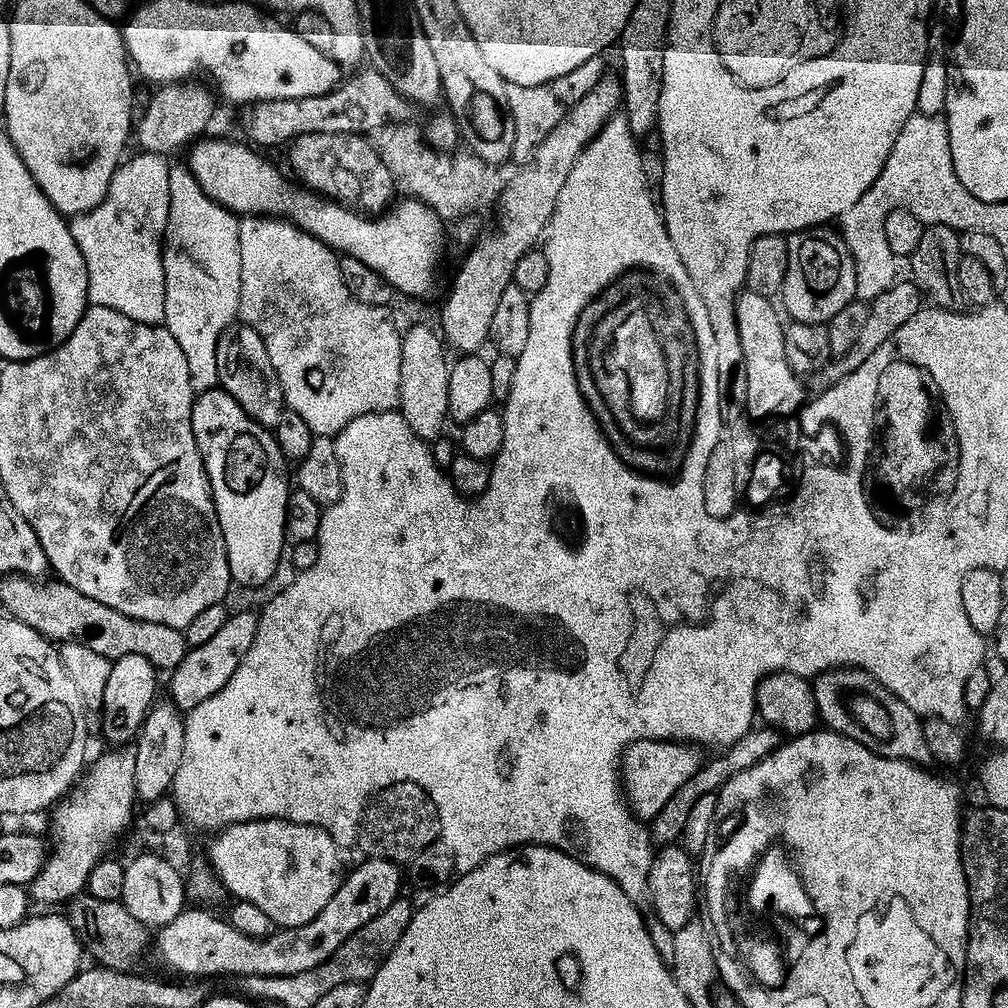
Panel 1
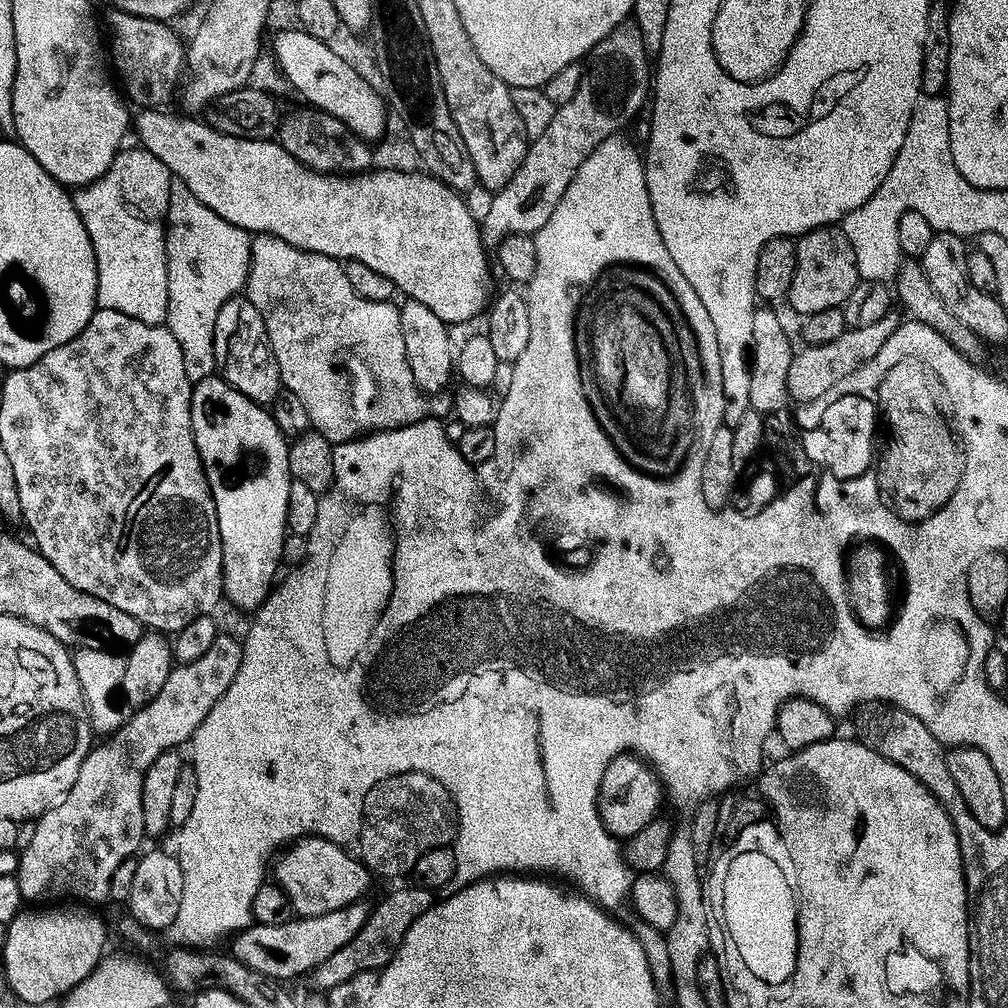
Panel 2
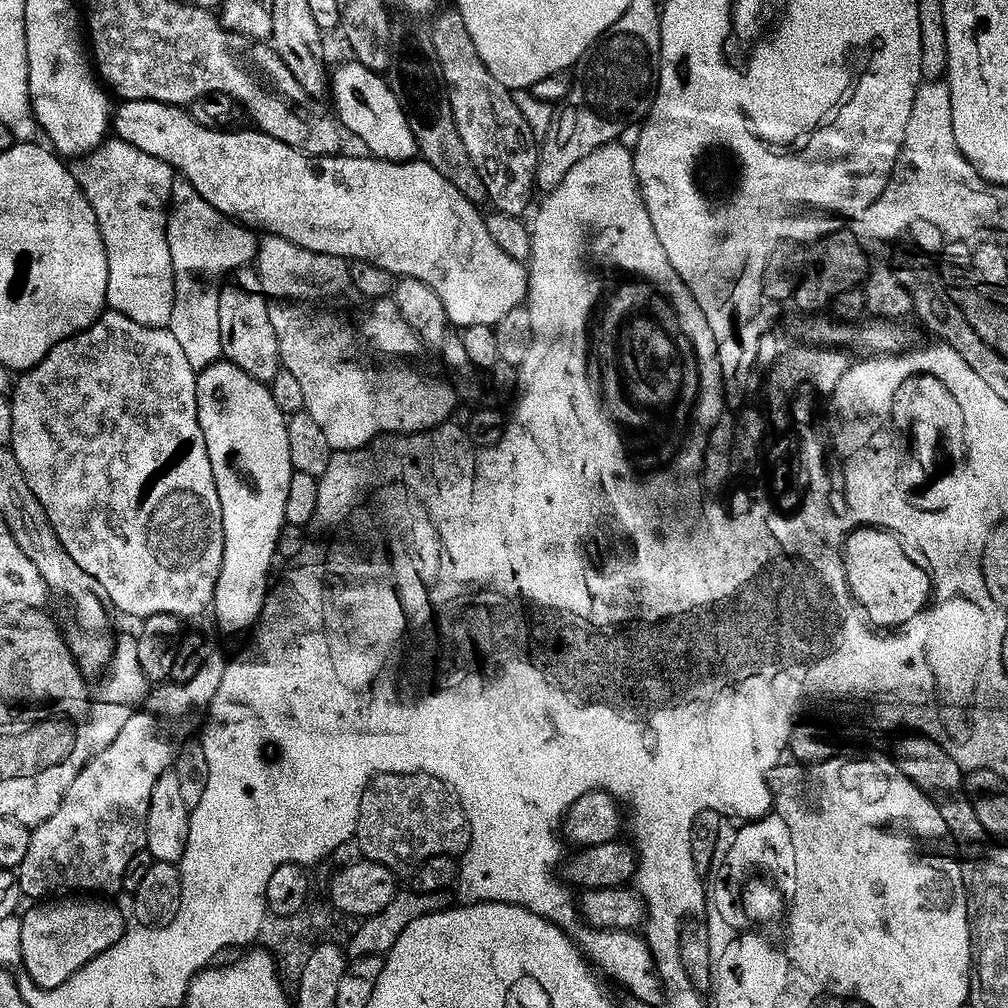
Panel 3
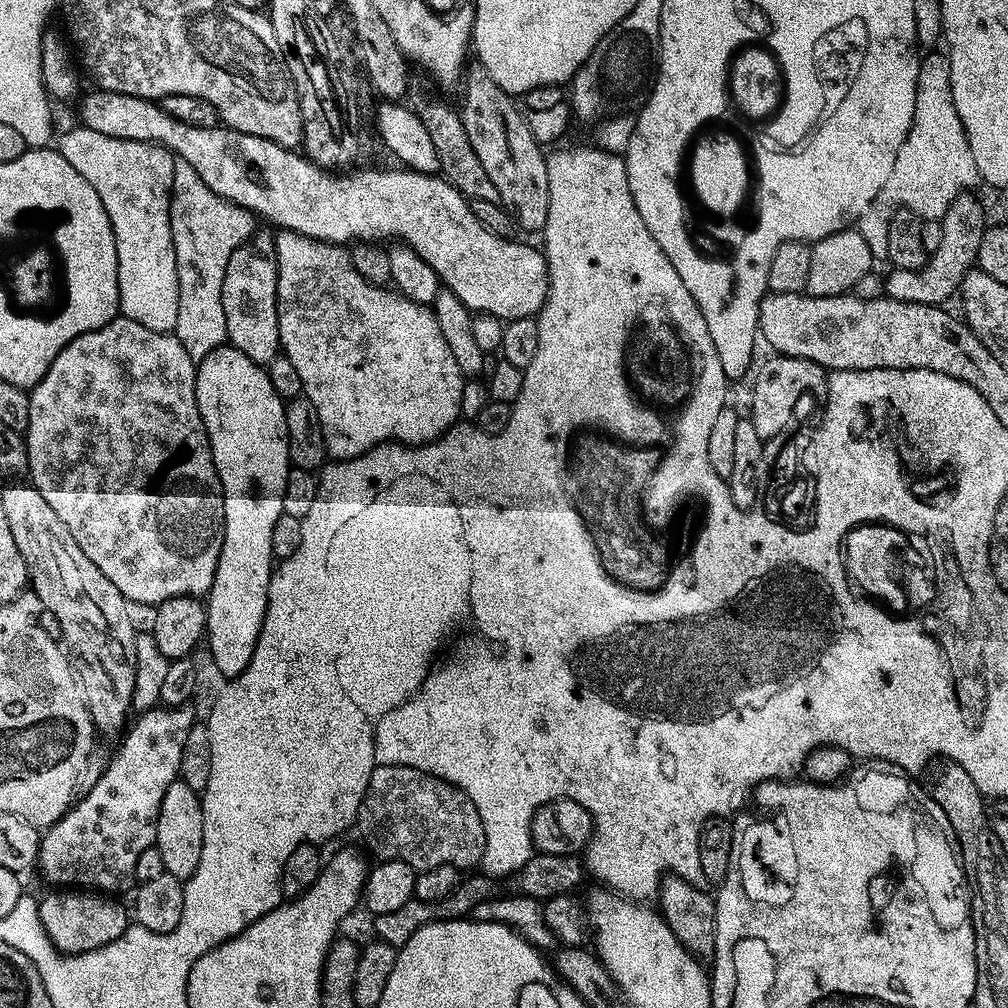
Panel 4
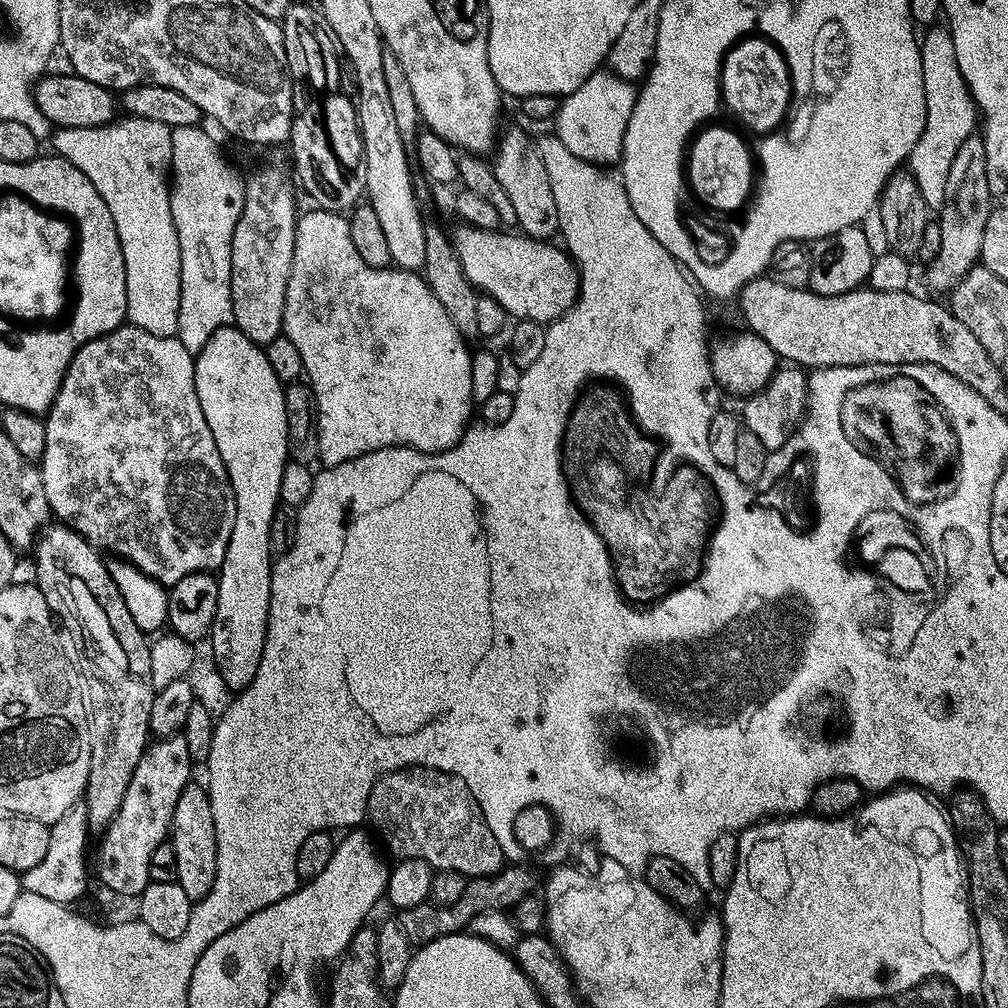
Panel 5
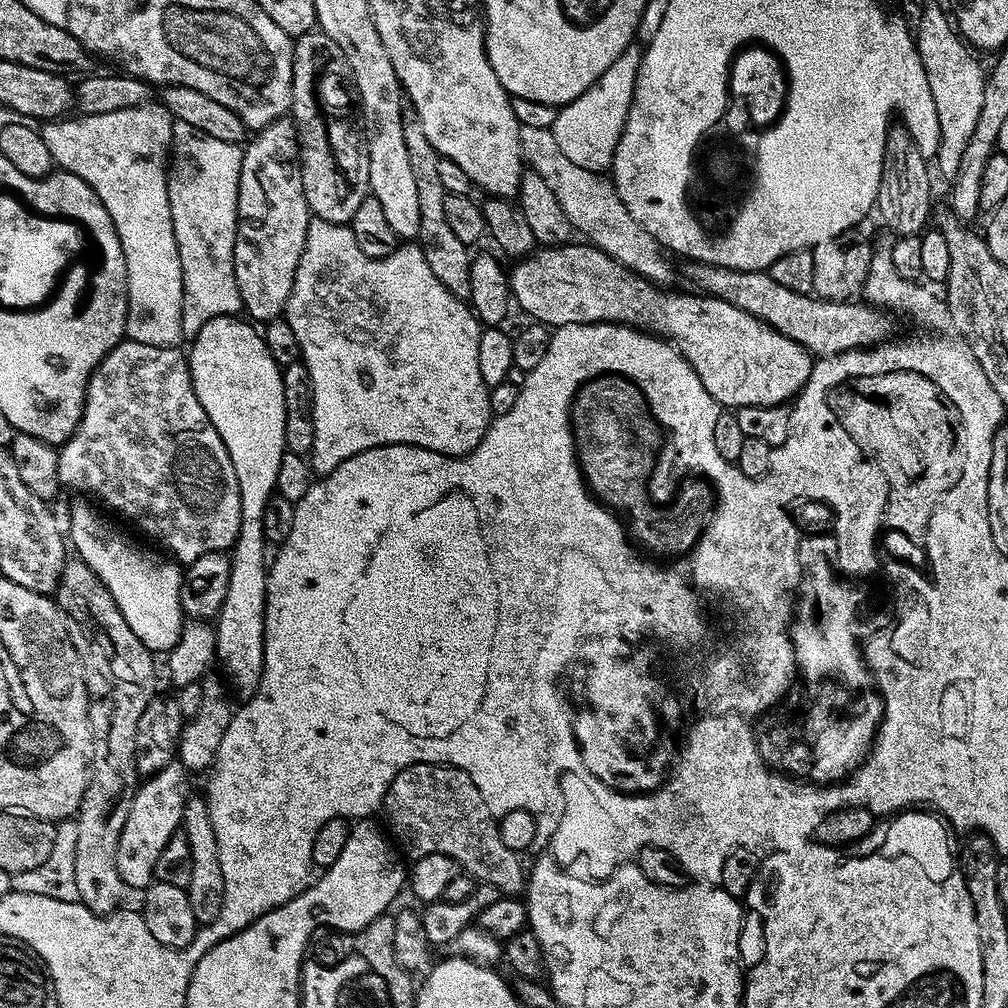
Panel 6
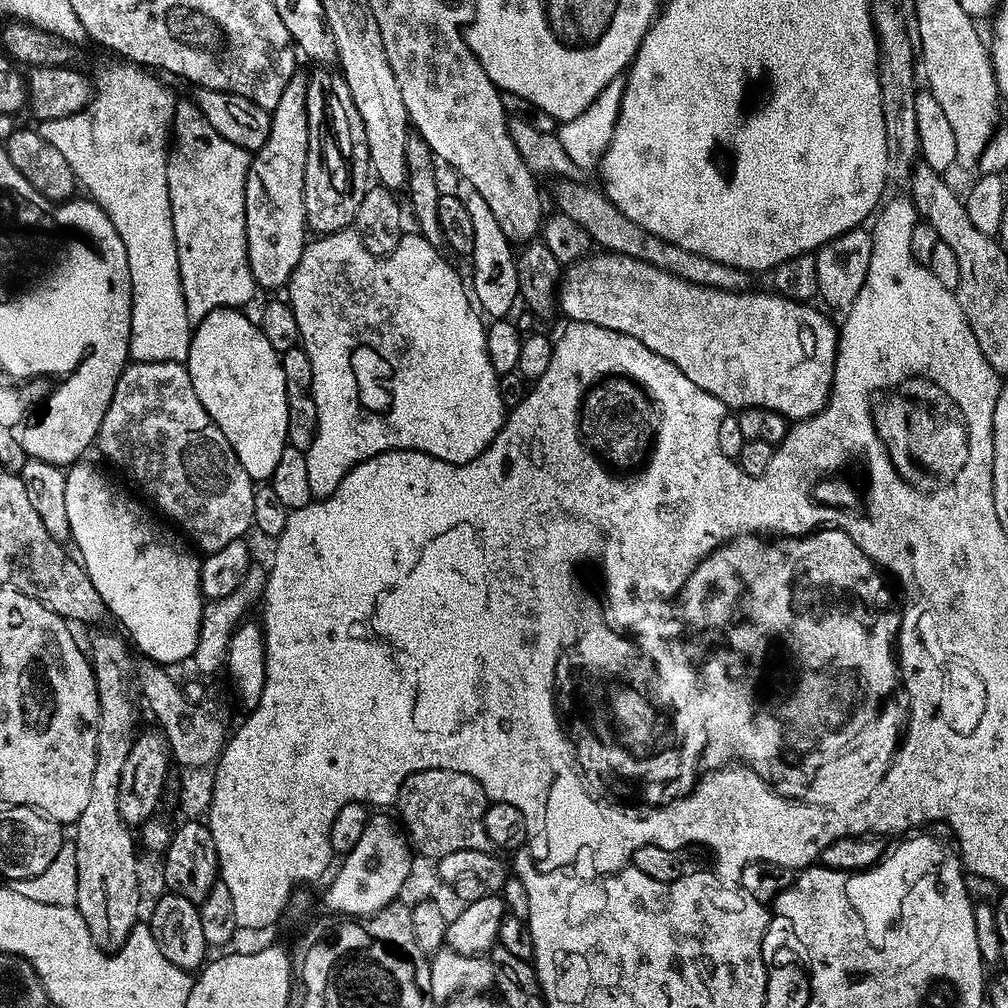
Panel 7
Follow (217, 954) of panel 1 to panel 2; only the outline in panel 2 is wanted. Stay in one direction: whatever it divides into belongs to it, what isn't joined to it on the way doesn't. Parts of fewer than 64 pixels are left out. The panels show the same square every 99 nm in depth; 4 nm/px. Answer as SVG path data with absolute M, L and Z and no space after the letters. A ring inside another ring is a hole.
M356 900L342 910L330 910L330 914L291 918L280 925L253 923L231 937L231 955L272 982L286 982L282 980L292 980L303 972L311 973L362 930L370 911L366 905L364 900Z

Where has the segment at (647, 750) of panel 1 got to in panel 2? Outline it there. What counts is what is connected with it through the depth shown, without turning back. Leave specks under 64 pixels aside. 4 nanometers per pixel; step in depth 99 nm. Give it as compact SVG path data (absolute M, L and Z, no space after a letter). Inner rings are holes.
M621 754L608 763L602 774L596 809L611 836L627 838L638 834L642 826L657 819L660 796L662 800L662 785L651 767L635 754Z

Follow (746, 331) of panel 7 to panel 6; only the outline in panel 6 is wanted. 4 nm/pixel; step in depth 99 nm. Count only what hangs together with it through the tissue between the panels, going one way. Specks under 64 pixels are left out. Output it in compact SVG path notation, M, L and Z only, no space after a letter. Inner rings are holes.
M583 243L540 246L531 256L517 259L513 263L516 265L508 272L508 287L515 307L517 304L535 323L547 324L553 329L567 324L626 324L661 337L675 344L686 362L694 366L694 374L698 374L702 386L710 390L717 404L728 410L783 405L788 402L784 400L799 392L801 395L807 389L814 367L812 353L798 342L786 338L786 334L774 326L754 318L754 314L746 314L746 310L738 310L738 306L730 306L730 302L722 302L722 298L693 294L691 291L667 292L667 287L657 287L646 277L631 272L595 244Z

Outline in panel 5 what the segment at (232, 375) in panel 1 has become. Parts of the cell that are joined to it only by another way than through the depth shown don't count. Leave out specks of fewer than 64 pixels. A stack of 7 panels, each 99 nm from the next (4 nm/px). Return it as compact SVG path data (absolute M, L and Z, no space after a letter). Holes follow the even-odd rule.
M268 160L246 176L244 209L232 235L232 324L261 346L283 333L286 286L294 262L297 189L289 165L285 164Z

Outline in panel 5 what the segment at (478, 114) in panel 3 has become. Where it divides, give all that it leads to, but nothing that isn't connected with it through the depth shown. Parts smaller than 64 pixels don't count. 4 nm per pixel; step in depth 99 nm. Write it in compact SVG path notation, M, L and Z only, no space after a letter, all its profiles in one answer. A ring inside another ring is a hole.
M519 126L506 128L494 152L494 167L502 190L506 190L514 206L515 227L531 240L551 241L559 233L560 223L558 205L554 203L554 190L550 186L550 174L546 174L542 154L538 154L533 137Z

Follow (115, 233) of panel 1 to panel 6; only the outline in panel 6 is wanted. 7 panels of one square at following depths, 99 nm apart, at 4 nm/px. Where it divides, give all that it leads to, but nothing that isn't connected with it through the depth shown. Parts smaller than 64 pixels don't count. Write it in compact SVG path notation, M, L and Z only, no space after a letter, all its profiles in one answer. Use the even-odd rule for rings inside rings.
M156 103L139 104L130 110L114 110L114 114L81 115L80 120L65 119L55 126L41 127L39 134L46 146L50 146L53 161L63 171L72 172L85 180L94 190L94 194L98 194L102 206L106 206L114 222L114 230L122 242L122 254L126 258L128 275L128 316L124 319L127 339L146 342L146 346L174 348L181 343L179 340L185 339L182 328L182 262L178 258L178 242L174 238L174 222L168 197L174 116Z

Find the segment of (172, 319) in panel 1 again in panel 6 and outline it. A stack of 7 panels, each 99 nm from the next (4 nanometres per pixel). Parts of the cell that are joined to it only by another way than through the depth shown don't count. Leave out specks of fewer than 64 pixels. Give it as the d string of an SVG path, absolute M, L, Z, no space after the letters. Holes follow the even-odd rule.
M184 120L173 123L168 197L182 262L182 328L188 338L196 336L210 318L235 316L242 308L234 274L234 242L243 157L239 143L227 144L222 137L211 136Z

